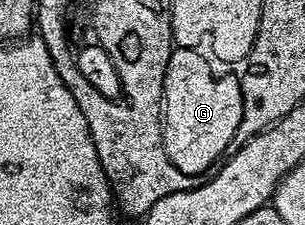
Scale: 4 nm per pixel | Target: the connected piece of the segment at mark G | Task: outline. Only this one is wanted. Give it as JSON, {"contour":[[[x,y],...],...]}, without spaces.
{"contour":[[[172,52],[164,75],[164,149],[170,162],[174,162],[182,174],[191,176],[203,177],[237,139],[233,133],[233,120],[240,112],[238,78],[235,74],[220,76],[208,72],[209,66],[200,60],[200,56],[192,56],[192,52]]]}

